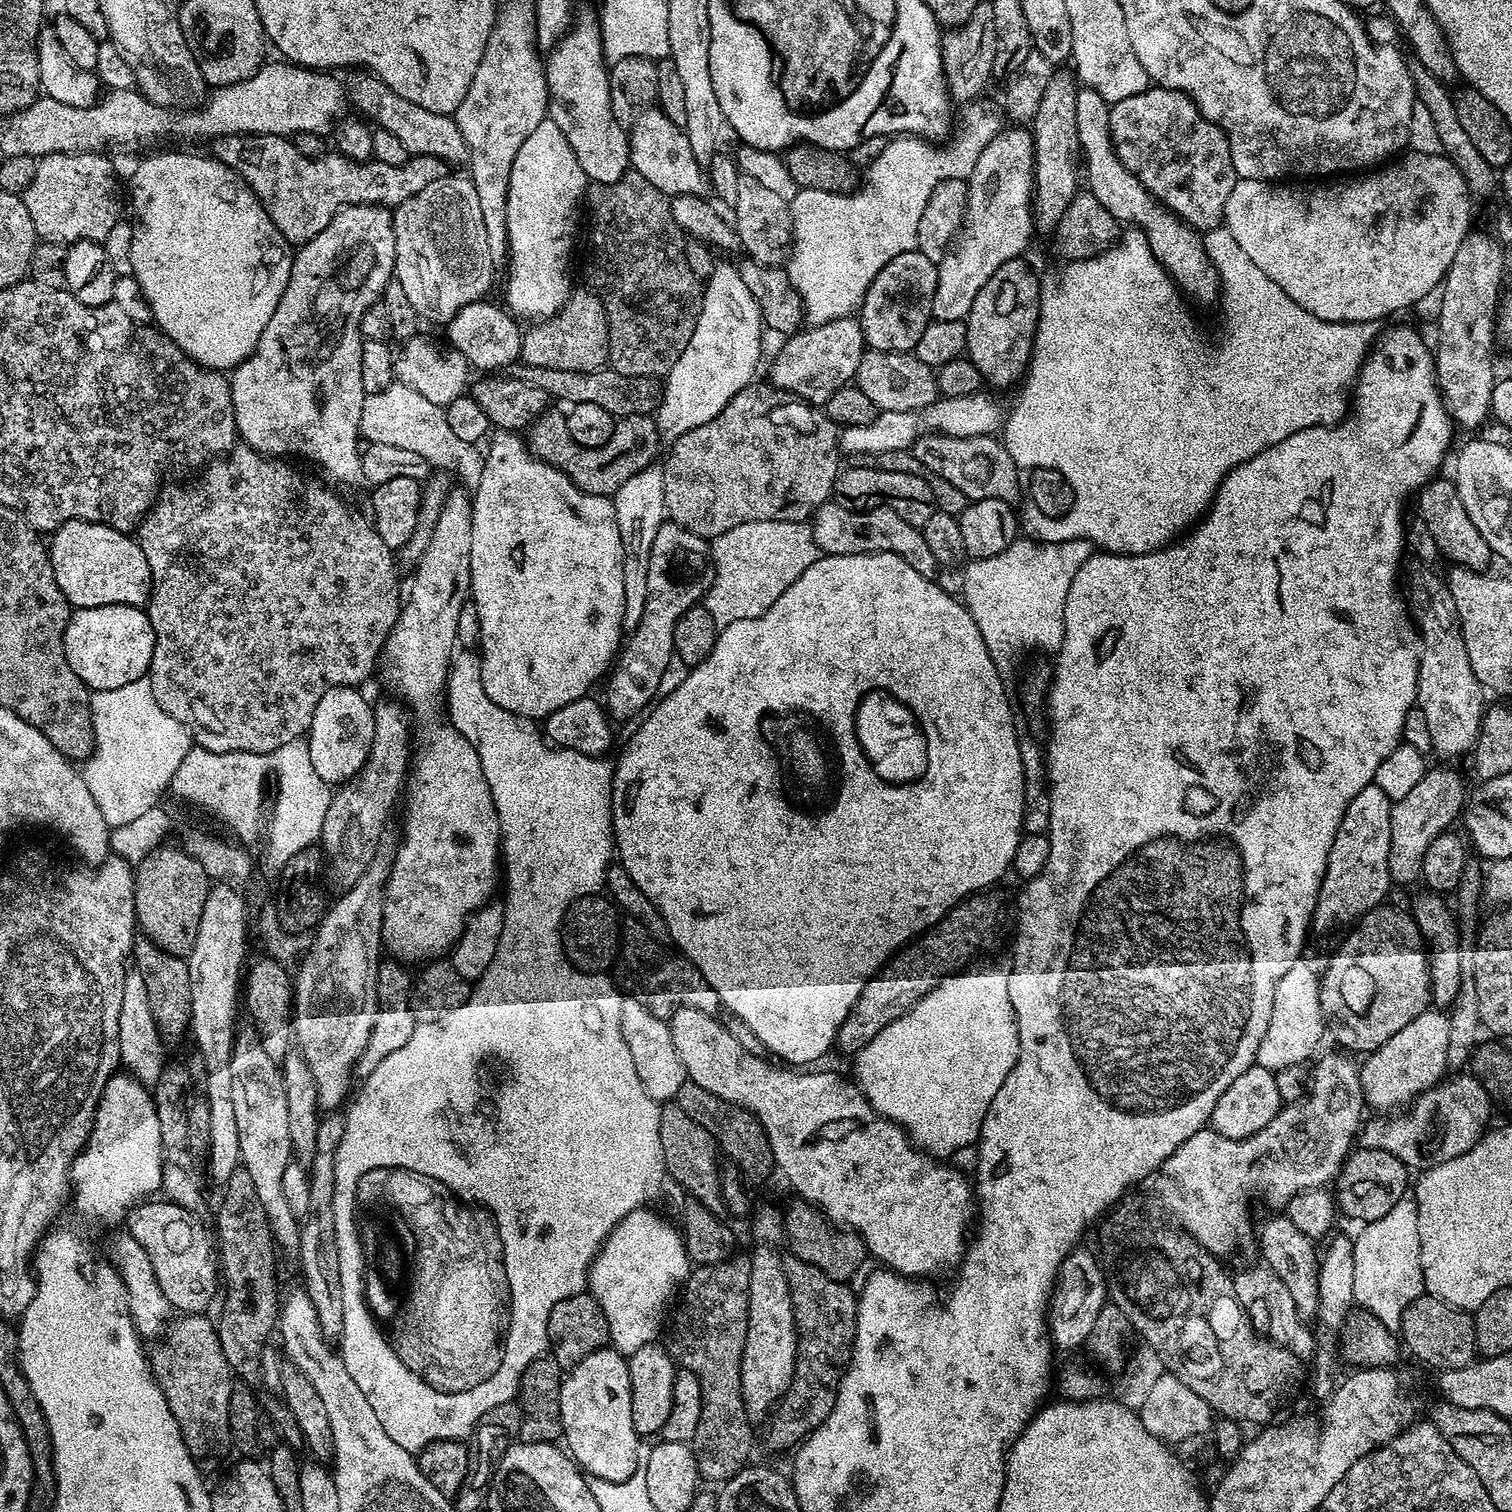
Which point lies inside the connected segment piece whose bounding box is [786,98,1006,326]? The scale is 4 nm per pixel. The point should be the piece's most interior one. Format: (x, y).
(840, 240)

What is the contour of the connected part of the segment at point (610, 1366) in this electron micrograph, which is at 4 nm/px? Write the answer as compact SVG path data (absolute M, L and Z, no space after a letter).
M609 1346L599 1348L590 1358L582 1358L578 1366L567 1369L560 1385L562 1406L563 1443L573 1460L589 1477L606 1482L626 1482L630 1474L641 1467L641 1437L634 1430L634 1418L630 1418L630 1370L622 1353Z

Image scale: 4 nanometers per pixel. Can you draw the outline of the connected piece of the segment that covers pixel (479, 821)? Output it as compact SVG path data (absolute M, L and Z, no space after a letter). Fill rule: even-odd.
M443 722L437 728L432 728L428 733L425 734L424 740L424 757L420 761L413 763L411 765L410 771L406 777L406 799L403 801L404 804L404 837L401 835L399 837L398 843L396 845L396 851L392 857L392 862L390 865L390 875L387 877L386 883L383 887L384 889L384 913L382 914L382 930L380 931L380 943L382 945L383 951L387 953L389 957L395 958L400 962L409 962L408 960L420 960L419 962L432 962L437 958L443 957L445 954L451 953L452 949L455 948L458 941L460 941L460 936L464 933L465 926L468 925L468 919L471 918L474 913L478 911L479 908L483 908L485 904L489 903L493 899L492 891L496 888L496 868L498 872L498 865L502 860L502 841L500 838L500 823L498 822L498 814L496 813L496 807L494 806L494 798L490 794L490 786L486 786L486 774L482 774L482 762L478 758L478 750L474 750L474 746L469 742L469 740L464 737L464 735L457 729L452 727L451 723Z

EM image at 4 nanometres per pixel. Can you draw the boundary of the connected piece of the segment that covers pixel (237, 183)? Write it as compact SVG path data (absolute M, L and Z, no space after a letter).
M160 152L157 156L148 156L132 172L132 208L136 211L136 220L132 224L134 246L130 246L130 262L132 275L136 277L138 286L142 286L142 294L146 302L150 302L150 310L155 327L173 340L195 364L204 368L231 370L237 368L256 350L258 338L262 338L262 330L266 330L266 322L274 318L274 310L278 306L278 298L282 298L282 290L290 282L290 270L294 259L293 245L274 226L270 214L258 202L258 198L250 190L250 186L230 166L211 155L195 156L192 152Z

